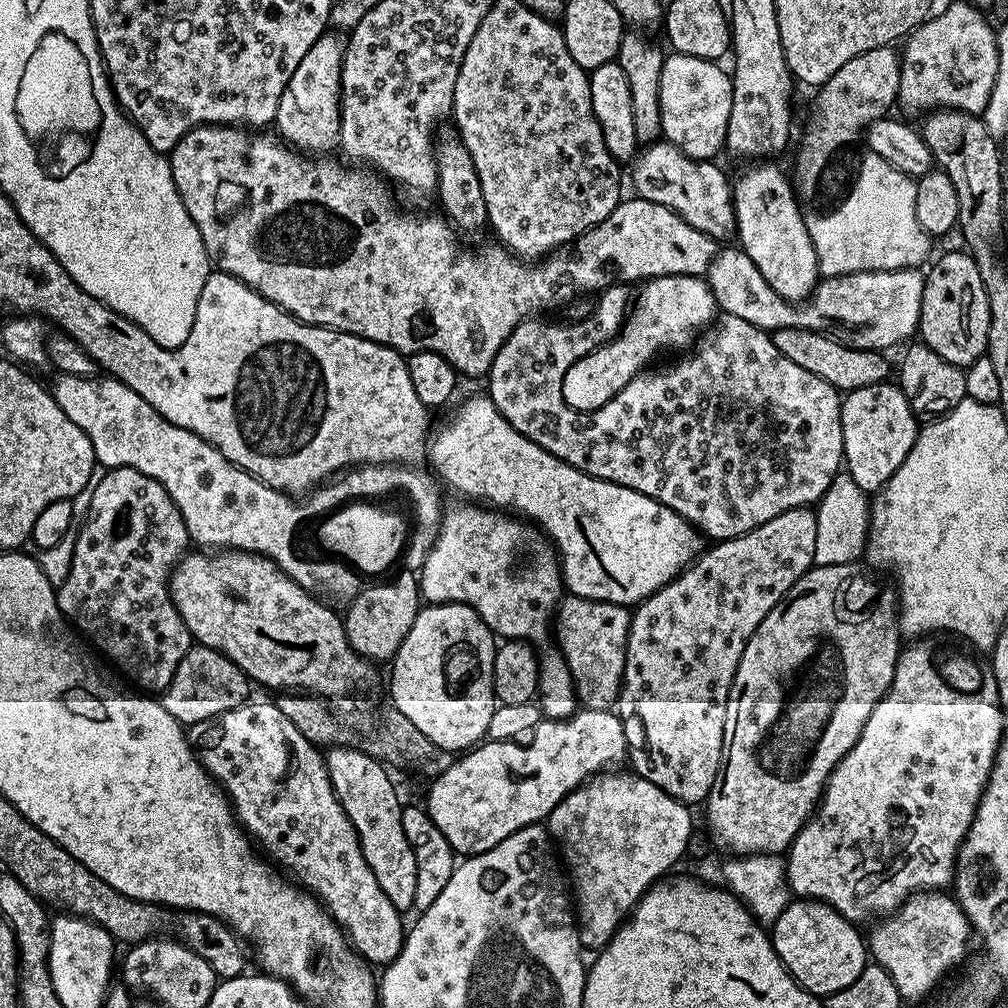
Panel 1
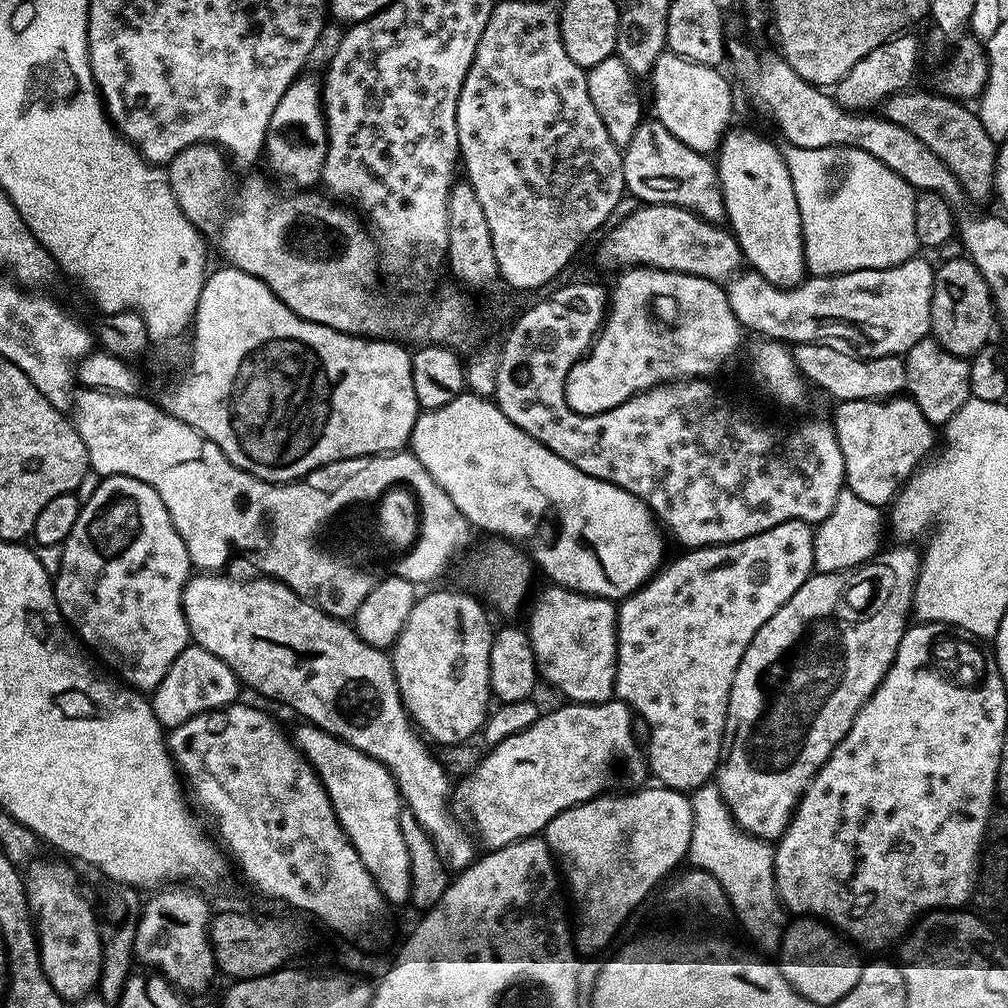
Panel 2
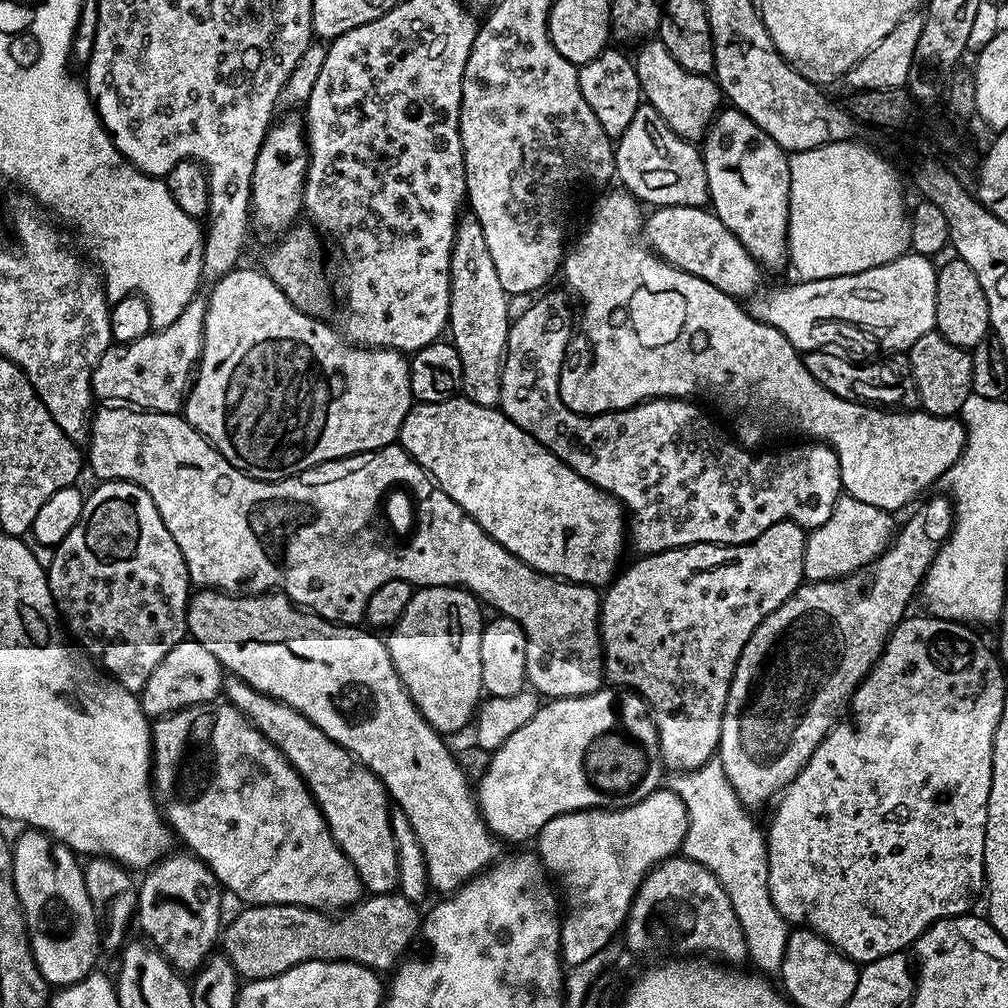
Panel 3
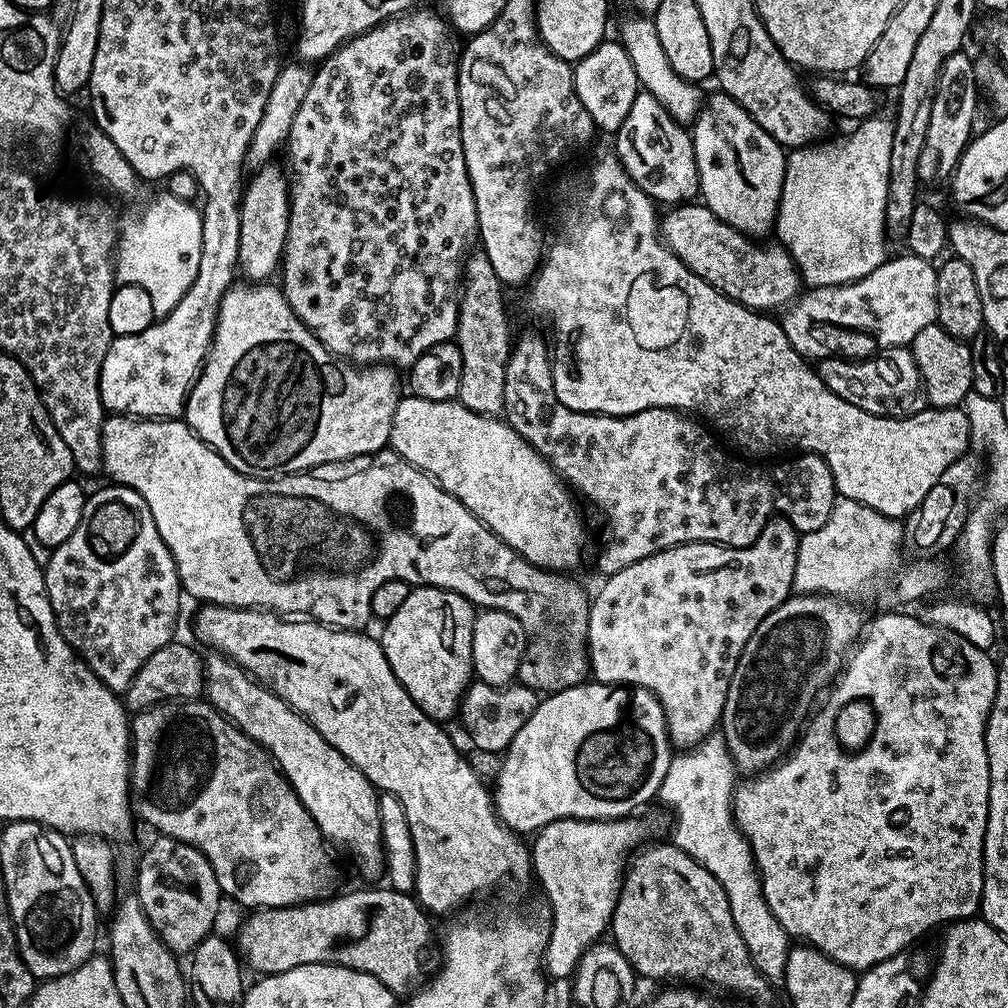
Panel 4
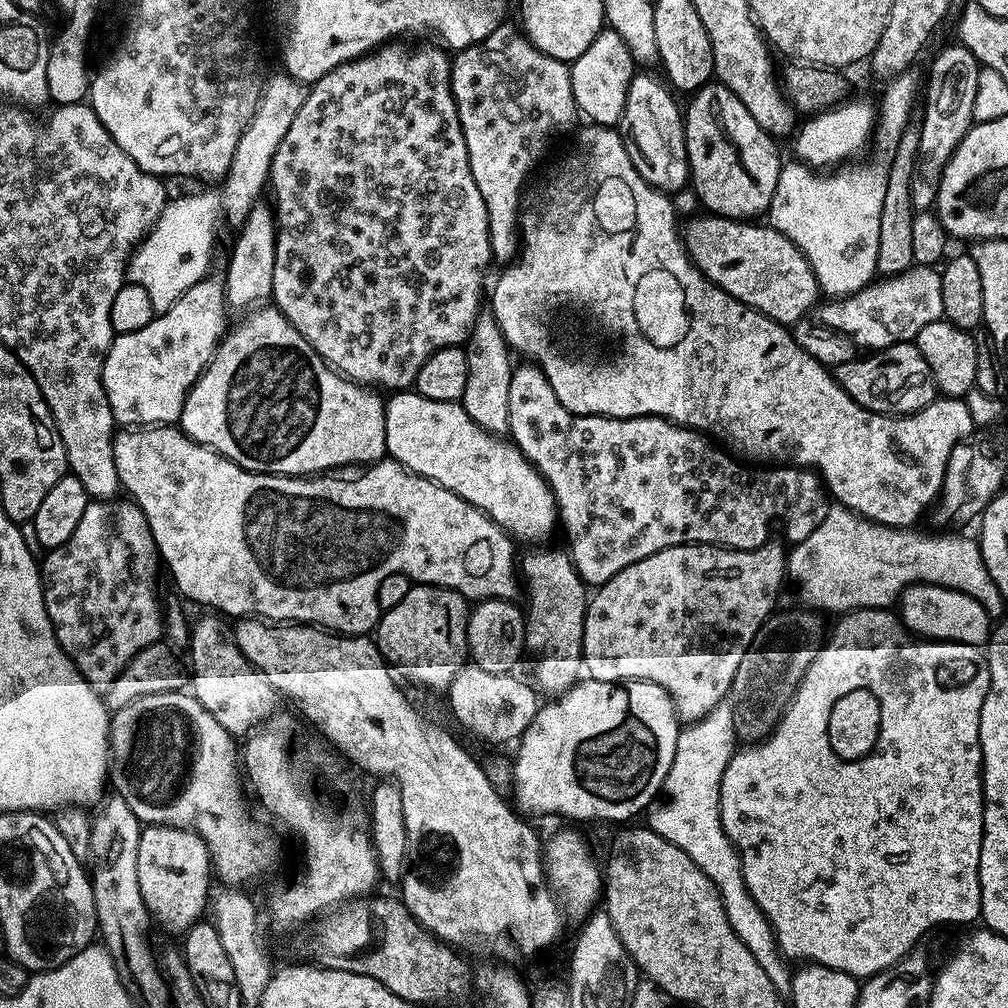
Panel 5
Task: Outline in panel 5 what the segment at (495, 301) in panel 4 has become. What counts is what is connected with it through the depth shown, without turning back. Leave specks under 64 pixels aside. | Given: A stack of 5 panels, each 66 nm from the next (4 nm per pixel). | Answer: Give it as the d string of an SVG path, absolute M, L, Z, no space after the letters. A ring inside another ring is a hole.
M481 311L472 332L463 345L466 354L466 390L459 403L464 405L466 414L474 418L482 430L493 434L507 433L510 422L510 378L514 367L513 353L510 351L498 322L491 311Z

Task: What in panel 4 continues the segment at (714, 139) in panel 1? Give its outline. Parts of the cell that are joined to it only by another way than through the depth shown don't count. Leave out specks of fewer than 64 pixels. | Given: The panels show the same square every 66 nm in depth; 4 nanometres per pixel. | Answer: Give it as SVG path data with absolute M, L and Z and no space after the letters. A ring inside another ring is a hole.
M628 14L628 17L620 24L618 42L626 50L626 54L630 54L630 62L634 65L634 74L638 78L641 89L654 94L654 98L658 98L658 102L662 102L662 106L668 111L670 118L674 118L682 125L691 125L702 107L701 85L692 84L684 78L678 78L678 74L674 74L674 70L670 66L670 62L666 62L666 54L658 42L655 19L644 14Z

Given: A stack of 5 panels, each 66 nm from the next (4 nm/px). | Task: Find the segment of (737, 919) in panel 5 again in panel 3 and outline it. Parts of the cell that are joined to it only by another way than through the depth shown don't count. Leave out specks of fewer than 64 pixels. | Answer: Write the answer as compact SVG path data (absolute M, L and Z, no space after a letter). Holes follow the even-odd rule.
M718 758L689 772L675 773L671 778L670 787L684 803L688 815L683 855L706 866L706 870L718 878L722 890L726 890L726 898L730 898L734 914L738 914L742 934L746 934L751 967L760 974L779 973L782 958L786 958L790 925L778 914L770 898L768 846L761 825L759 828L748 817L751 816L749 809L744 807L738 794L734 794L734 786L730 786Z

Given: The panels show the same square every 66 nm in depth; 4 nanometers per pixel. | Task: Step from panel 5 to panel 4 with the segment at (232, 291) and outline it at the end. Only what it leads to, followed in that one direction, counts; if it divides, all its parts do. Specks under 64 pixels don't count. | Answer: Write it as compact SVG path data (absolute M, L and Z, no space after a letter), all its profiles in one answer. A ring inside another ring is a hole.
M276 162L259 165L256 172L251 173L250 179L245 183L244 194L240 197L240 226L238 228L238 268L244 272L249 281L264 282L269 279L272 271L279 269L284 255L284 242L288 229L288 215L290 214L290 202L288 201L288 177L289 173L276 165Z

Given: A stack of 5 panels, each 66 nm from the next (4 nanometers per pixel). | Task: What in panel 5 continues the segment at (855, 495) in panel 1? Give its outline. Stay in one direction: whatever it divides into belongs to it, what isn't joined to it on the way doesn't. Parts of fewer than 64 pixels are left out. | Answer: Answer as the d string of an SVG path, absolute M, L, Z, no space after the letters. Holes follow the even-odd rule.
M833 503L828 513L818 522L814 534L799 541L796 548L786 556L786 584L792 587L792 596L797 605L808 610L821 610L843 614L857 608L891 609L899 601L900 595L912 584L933 584L950 590L958 590L974 602L978 602L986 610L990 618L1005 615L1006 601L998 590L994 578L990 578L990 570L986 570L986 562L982 558L979 539L968 536L948 536L952 534L936 534L940 536L923 536L912 528L891 528L885 524L875 524L864 516L851 512L845 504Z

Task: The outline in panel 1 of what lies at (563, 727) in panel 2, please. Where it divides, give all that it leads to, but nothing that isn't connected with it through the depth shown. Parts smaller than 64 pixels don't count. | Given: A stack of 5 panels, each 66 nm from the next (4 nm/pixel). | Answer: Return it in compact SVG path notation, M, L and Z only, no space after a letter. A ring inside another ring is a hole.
M577 710L567 720L541 719L527 742L488 740L465 751L453 761L446 774L431 781L432 789L428 792L426 807L434 826L446 834L446 842L450 842L456 853L467 858L498 846L520 828L547 821L554 806L558 806L558 802L562 802L562 798L570 795L579 784L597 774L619 769L623 765L620 763L629 759L630 739L624 733L624 724L619 718L612 710Z

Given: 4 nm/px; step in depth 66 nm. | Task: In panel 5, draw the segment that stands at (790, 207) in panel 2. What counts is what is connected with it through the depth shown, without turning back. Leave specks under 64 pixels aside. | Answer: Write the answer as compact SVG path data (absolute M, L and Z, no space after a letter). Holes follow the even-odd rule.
M709 82L703 88L691 93L692 100L686 104L684 117L684 146L688 155L688 175L690 188L705 204L709 213L725 216L727 220L751 221L767 213L774 198L774 186L778 186L778 174L782 167L780 152L776 149L777 141L750 118L750 110L738 102L738 98L725 84Z

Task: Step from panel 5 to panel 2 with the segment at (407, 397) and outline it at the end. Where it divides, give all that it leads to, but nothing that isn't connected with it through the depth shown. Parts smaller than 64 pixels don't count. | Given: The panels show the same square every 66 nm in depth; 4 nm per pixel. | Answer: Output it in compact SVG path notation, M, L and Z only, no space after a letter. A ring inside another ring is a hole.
M466 390L458 398L446 402L446 406L421 411L414 422L410 451L418 458L418 462L422 462L422 466L426 466L430 478L434 478L434 482L438 482L438 486L442 486L442 490L446 490L450 502L454 502L454 506L458 506L458 510L467 518L473 529L481 528L482 531L488 532L484 534L491 534L496 538L507 538L513 542L522 542L528 555L532 557L535 567L539 571L541 568L552 579L549 581L553 585L569 588L587 596L601 596L607 600L619 602L630 593L637 592L643 584L648 583L665 563L665 533L658 527L658 521L647 504L643 504L634 494L630 494L602 478L582 474L582 470L578 470L578 466L570 466L570 462L566 462L566 458L558 458L558 454L554 454L554 450L550 450L546 446L542 446L542 442L530 438L530 434L526 434L526 430L518 430L518 426L514 426L514 422L510 422L510 418L506 418L506 414L502 414L502 410L489 397L475 396Z

